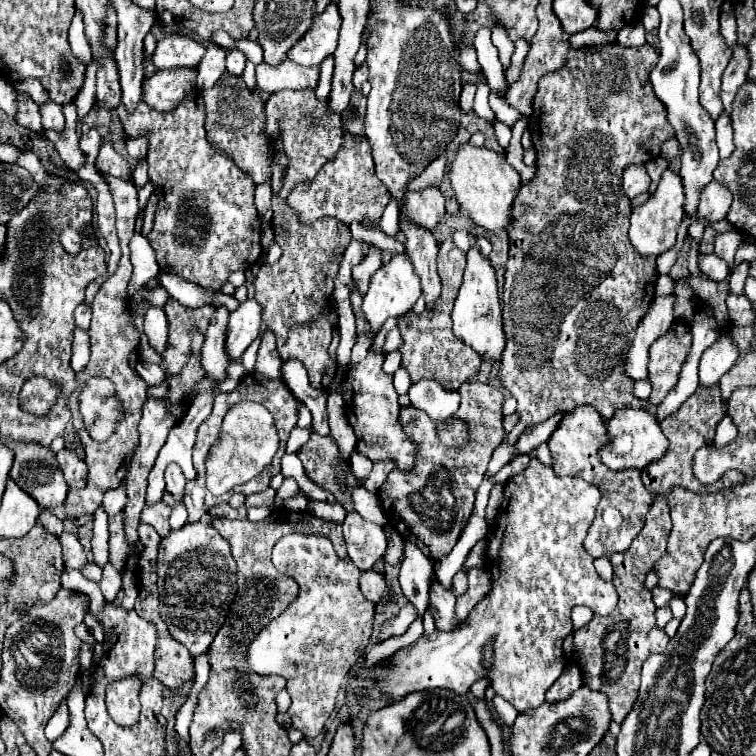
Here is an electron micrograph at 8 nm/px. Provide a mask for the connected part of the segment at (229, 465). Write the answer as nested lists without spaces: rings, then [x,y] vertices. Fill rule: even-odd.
[[[239,402],[227,412],[221,426],[221,440],[213,446],[211,456],[206,460],[207,488],[221,496],[231,488],[257,478],[273,460],[279,448],[279,436],[275,434],[275,424],[271,412],[257,402]]]

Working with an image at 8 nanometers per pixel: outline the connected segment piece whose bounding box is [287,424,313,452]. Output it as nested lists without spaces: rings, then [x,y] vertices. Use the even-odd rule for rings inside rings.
[[[313,424],[307,426],[307,430],[303,430],[303,428],[291,430],[291,436],[289,436],[289,440],[287,440],[287,452],[297,452],[297,450],[307,442],[307,438],[309,438],[311,434],[313,434]]]

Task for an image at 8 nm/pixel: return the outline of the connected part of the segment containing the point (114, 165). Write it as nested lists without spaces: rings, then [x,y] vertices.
[[[101,144],[101,150],[99,150],[99,156],[97,156],[95,168],[101,174],[107,172],[107,174],[113,174],[113,176],[119,176],[123,180],[133,182],[133,170],[131,170],[127,158],[123,158],[121,154],[117,154],[111,144]]]

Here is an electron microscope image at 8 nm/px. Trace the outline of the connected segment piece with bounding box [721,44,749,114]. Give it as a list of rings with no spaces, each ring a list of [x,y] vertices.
[[[737,44],[733,48],[733,58],[729,60],[729,64],[723,72],[721,102],[727,110],[727,114],[731,114],[731,106],[733,106],[733,100],[735,100],[735,94],[737,94],[739,86],[747,82],[747,70],[749,70],[749,54],[747,54],[745,46]]]

